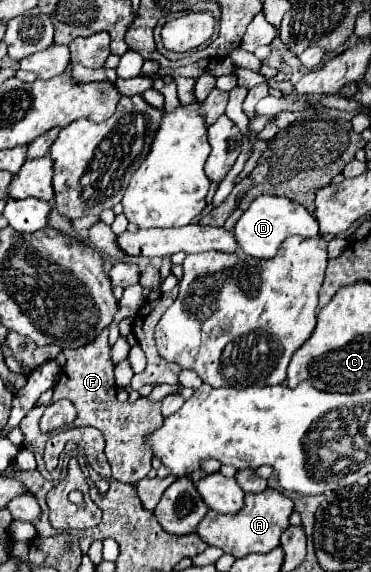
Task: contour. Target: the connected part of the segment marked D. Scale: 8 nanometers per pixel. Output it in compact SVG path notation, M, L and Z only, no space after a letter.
M259 196L251 202L251 206L243 212L243 216L239 218L239 222L235 224L233 230L241 250L253 258L273 258L281 244L289 238L289 236L303 236L303 238L315 238L319 236L319 224L317 218L313 214L309 214L301 204L291 202L289 198L281 198L281 196Z

